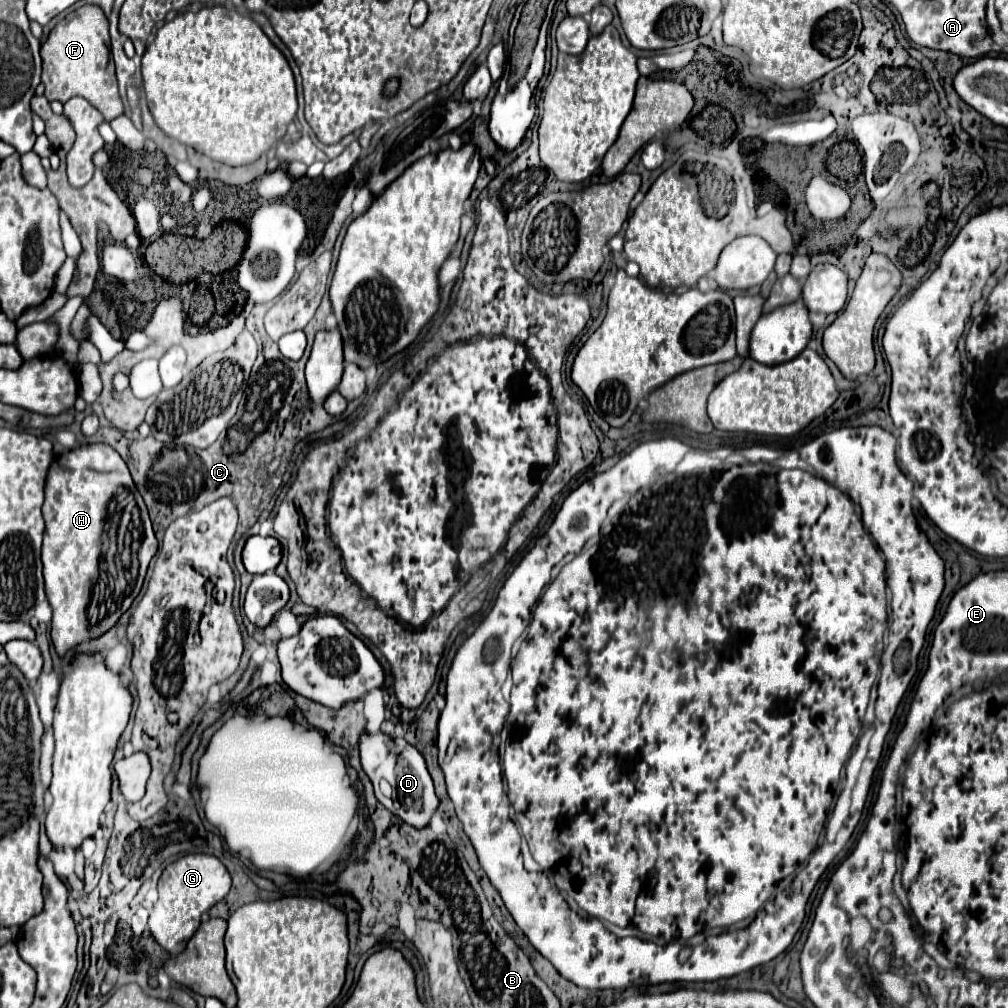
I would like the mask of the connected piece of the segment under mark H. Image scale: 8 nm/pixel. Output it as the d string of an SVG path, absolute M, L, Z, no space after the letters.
M107 444L81 446L59 454L49 470L43 504L45 536L41 560L45 594L53 608L51 642L61 658L81 642L95 638L91 626L87 626L87 602L91 602L91 590L99 580L99 554L107 504L119 486L127 486L133 496L139 498L125 462Z

